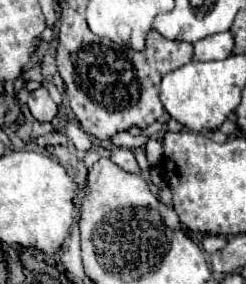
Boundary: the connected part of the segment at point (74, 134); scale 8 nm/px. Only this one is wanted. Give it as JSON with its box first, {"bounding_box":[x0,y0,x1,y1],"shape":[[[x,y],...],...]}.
{"bounding_box":[65,123,93,151],"shape":[[[67,123],[67,125],[65,125],[65,133],[67,133],[67,137],[73,141],[73,145],[75,145],[77,149],[87,151],[87,149],[91,149],[91,147],[93,147],[91,137],[89,137],[89,135],[85,135],[85,131],[81,131],[77,125]]]}

